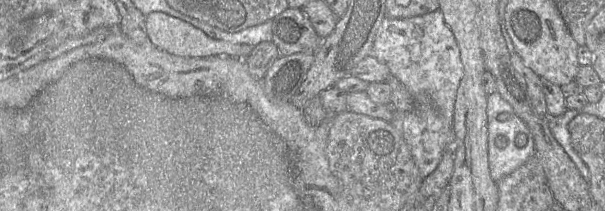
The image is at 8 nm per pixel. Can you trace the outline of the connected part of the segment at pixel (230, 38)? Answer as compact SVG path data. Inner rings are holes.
M185 17L185 22L201 30L210 38L231 44L247 44L255 47L261 42L269 42L273 39L272 21L267 21L239 32L226 32L191 17Z

